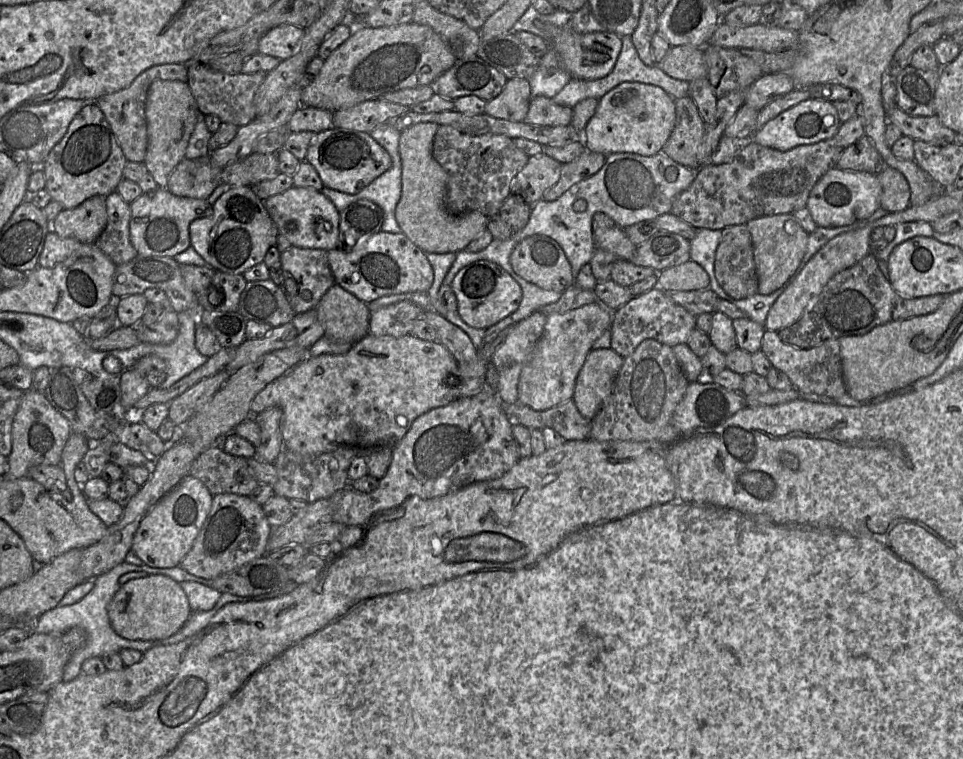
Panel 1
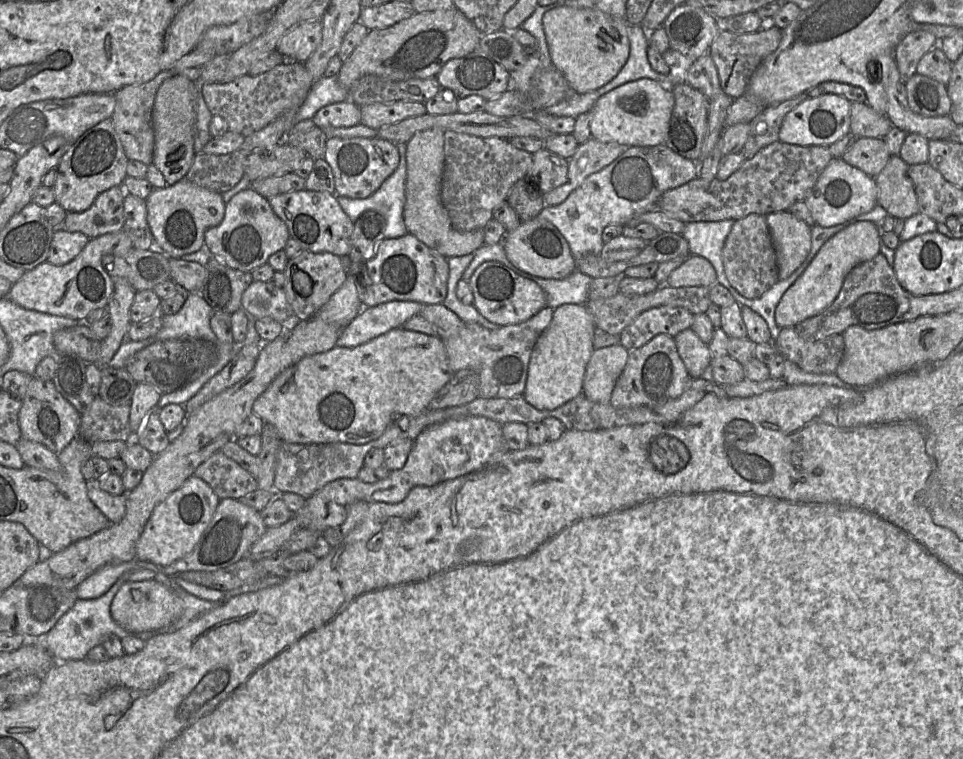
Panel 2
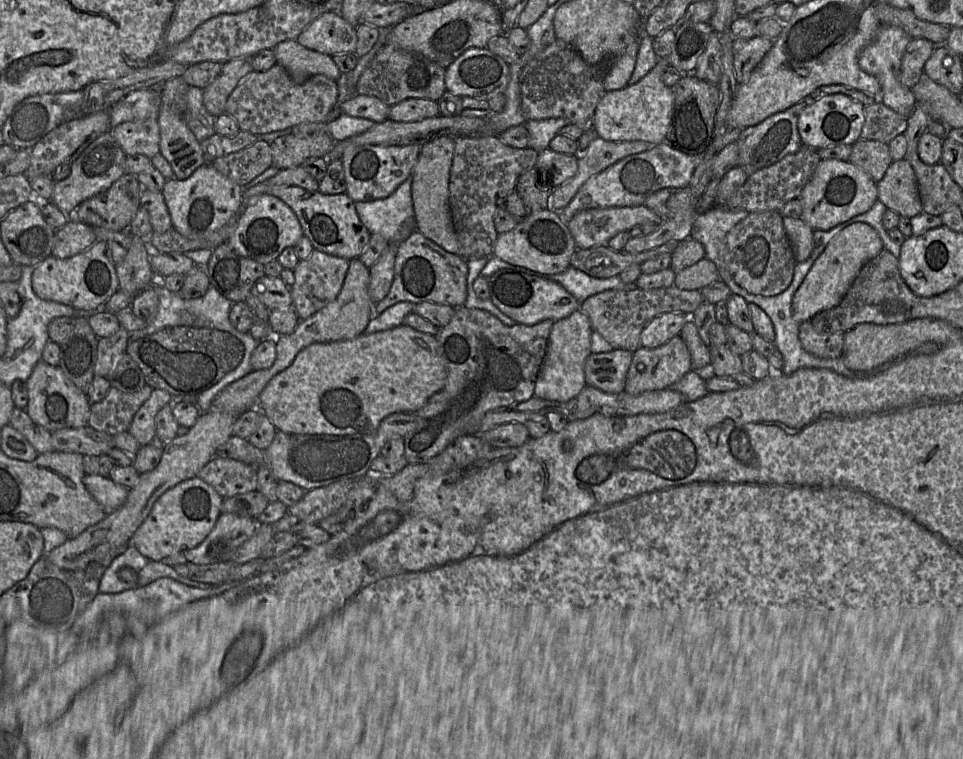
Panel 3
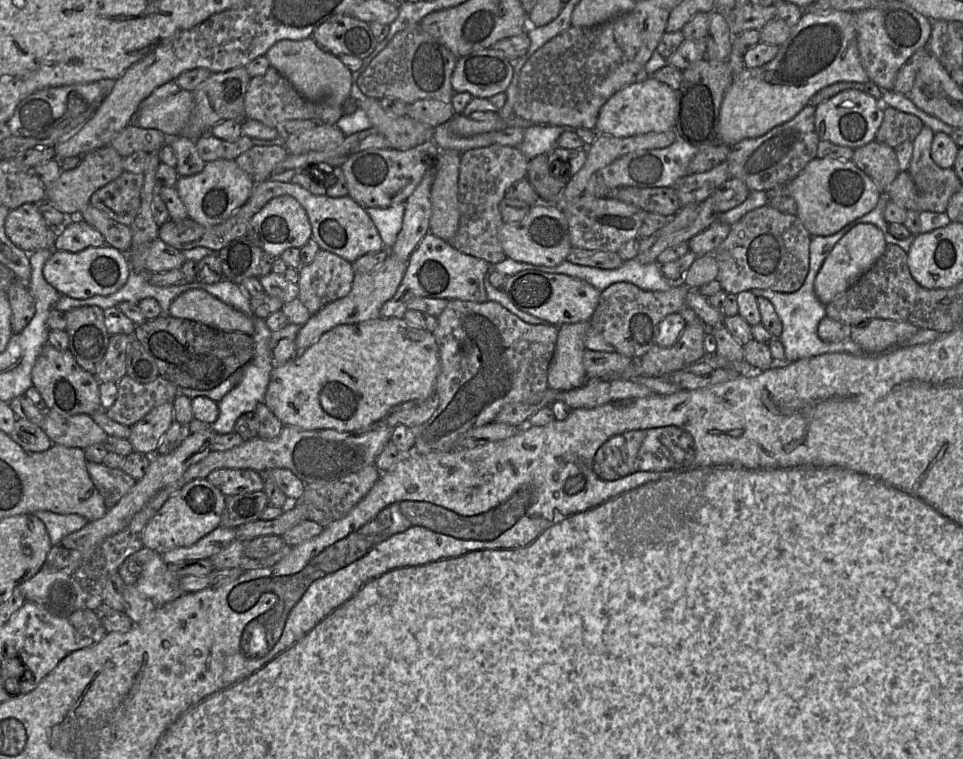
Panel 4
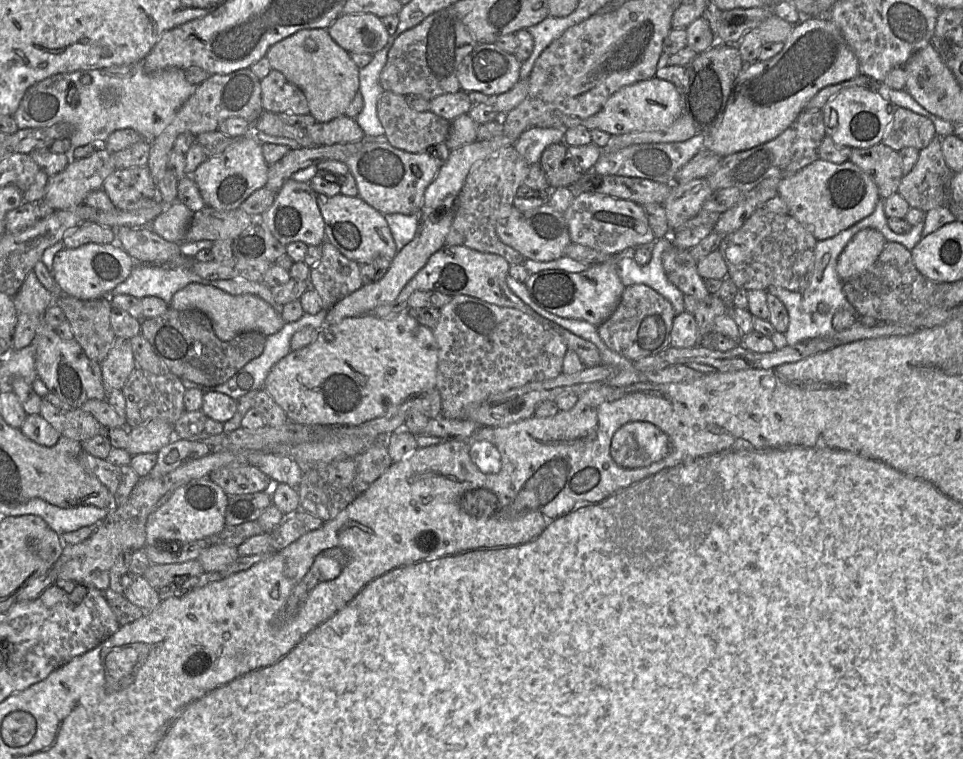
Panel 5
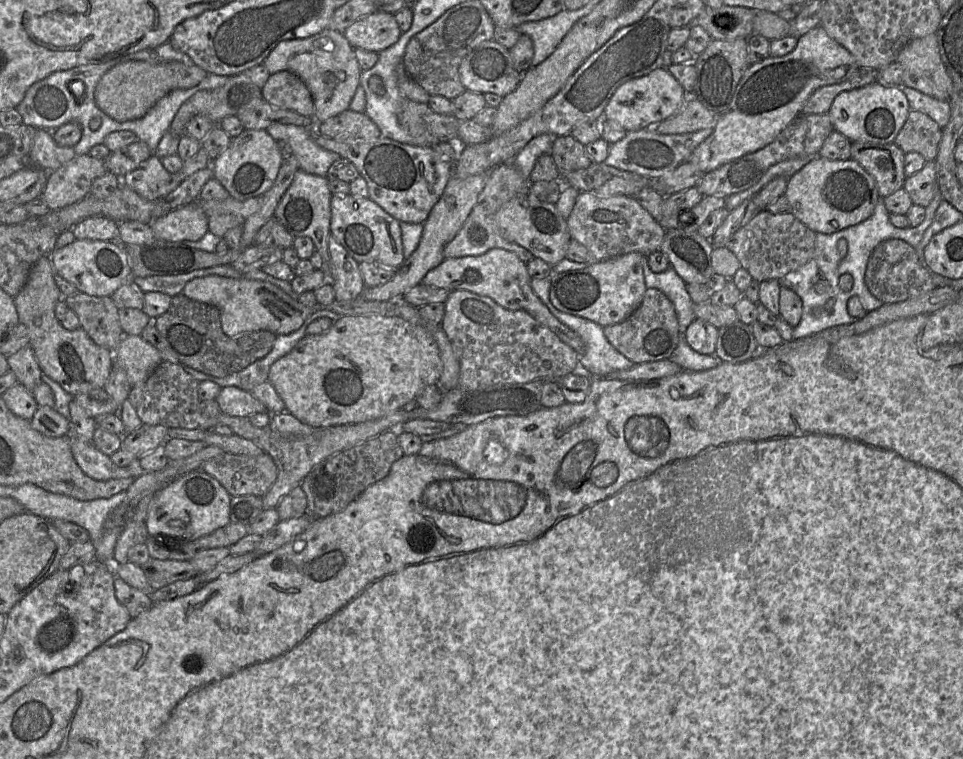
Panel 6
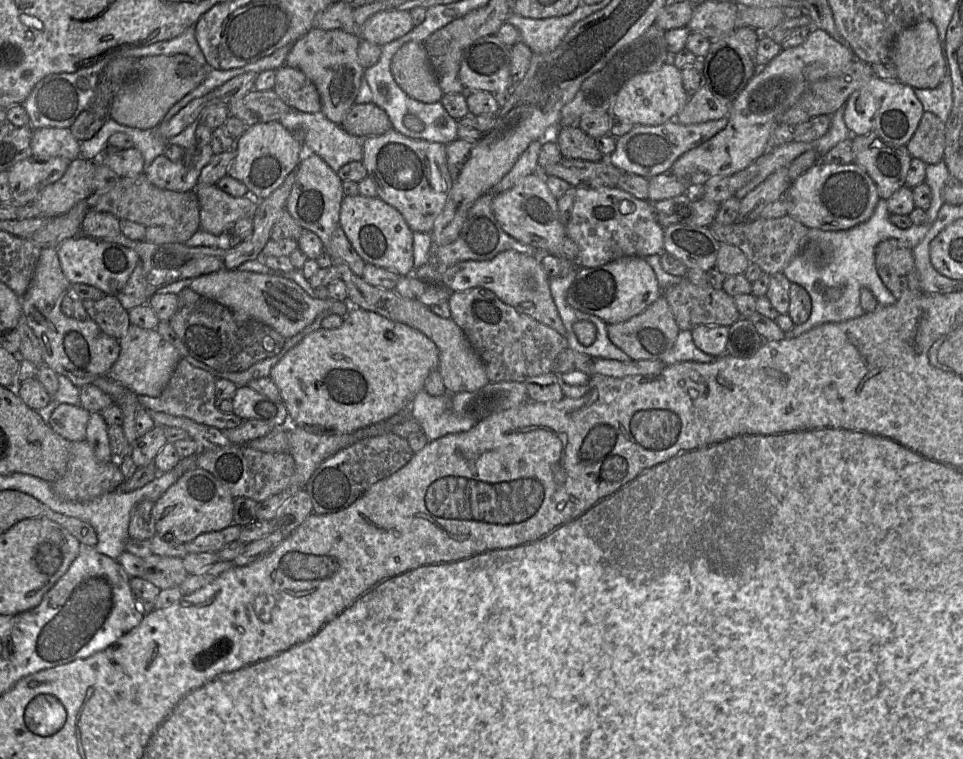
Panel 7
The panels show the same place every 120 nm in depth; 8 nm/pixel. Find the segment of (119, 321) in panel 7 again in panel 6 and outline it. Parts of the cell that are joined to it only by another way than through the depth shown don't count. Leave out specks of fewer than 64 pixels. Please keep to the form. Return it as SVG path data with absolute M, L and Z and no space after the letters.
M79 293L64 297L65 303L73 310L87 335L99 346L114 351L123 331L119 322L119 309L110 296L91 296Z

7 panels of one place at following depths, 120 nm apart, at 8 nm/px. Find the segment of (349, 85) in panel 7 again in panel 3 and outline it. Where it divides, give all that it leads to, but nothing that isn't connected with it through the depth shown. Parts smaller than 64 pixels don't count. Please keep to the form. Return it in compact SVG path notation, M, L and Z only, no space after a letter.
M286 40L273 49L276 64L283 67L297 84L314 75L323 75L334 81L341 72L329 55L310 50L296 40Z

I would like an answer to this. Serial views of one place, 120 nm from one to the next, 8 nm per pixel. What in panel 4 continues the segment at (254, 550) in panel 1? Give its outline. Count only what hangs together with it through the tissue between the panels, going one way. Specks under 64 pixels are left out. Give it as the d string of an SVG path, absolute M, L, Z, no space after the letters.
M220 525L191 546L175 548L162 554L162 559L166 564L174 564L189 559L210 558L236 539L236 528Z

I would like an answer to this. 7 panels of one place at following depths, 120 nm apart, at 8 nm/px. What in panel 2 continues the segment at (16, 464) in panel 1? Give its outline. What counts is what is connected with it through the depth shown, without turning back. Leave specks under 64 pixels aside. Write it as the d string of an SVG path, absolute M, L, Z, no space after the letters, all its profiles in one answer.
M32 376L26 393L22 398L21 409L18 415L21 438L43 444L58 454L70 441L78 435L81 414L56 390L52 379L41 380Z

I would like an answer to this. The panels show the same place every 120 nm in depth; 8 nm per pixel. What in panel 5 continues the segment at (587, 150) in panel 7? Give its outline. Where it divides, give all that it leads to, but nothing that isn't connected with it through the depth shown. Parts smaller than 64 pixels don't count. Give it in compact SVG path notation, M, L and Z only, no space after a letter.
M564 142L548 146L541 155L539 165L544 170L551 189L573 188L583 175L570 157L568 146Z

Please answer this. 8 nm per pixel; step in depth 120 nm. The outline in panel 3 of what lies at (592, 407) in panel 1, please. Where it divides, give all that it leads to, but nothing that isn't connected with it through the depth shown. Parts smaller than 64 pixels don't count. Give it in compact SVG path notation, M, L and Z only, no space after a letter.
M625 349L591 353L585 363L585 380L588 386L610 394L624 391L633 353Z

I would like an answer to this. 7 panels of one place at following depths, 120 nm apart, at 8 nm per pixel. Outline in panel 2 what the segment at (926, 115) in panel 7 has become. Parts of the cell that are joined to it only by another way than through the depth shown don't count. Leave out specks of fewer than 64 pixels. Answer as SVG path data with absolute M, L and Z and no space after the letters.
M851 103L850 132L856 138L883 138L892 128L886 115L874 111L866 103Z

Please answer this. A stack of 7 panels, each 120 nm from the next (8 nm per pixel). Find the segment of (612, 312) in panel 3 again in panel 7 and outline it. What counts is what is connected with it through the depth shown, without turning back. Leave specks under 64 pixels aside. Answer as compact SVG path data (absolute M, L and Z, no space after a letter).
M663 294L640 314L627 321L607 326L610 341L634 361L662 359L675 344L679 332L680 329Z

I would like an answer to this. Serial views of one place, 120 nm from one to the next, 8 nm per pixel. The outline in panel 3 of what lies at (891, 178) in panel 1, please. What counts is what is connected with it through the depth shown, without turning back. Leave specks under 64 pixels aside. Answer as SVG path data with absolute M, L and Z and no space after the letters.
M905 159L892 161L876 186L878 200L900 217L911 219L922 212L917 179Z

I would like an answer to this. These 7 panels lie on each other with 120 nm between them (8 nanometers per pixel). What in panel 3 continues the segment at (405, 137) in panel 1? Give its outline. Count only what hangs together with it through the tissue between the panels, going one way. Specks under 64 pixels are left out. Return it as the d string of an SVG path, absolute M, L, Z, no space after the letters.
M448 136L435 138L421 146L411 174L411 194L416 231L447 252L459 255L460 244L454 229L449 204L449 180L454 147L454 138Z

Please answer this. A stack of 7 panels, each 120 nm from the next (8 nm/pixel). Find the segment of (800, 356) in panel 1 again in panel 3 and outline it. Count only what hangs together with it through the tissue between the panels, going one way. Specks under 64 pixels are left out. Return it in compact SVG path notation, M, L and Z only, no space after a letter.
M811 321L800 324L799 339L803 348L810 354L825 359L842 359L844 333L819 333Z

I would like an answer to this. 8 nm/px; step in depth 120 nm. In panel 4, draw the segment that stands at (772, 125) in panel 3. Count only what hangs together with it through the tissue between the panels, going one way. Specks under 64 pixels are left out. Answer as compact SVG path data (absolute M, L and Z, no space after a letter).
M807 105L792 120L765 135L744 139L731 146L726 160L731 178L742 180L750 191L787 186L817 156L820 139L815 128L815 108Z

